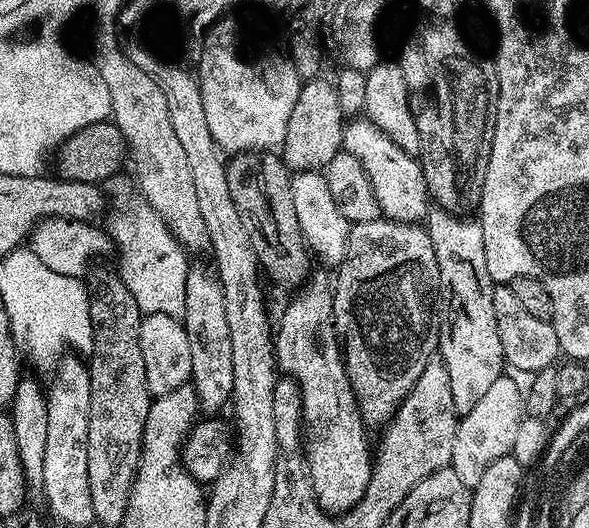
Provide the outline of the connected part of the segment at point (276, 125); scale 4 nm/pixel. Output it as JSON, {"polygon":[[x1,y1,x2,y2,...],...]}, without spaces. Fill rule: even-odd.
{"polygon":[[233,16,226,17,209,31,199,55,199,83,207,126,218,151,229,156,245,150,280,147,287,136,287,120,291,120,291,108,295,104,293,90,265,90,265,82,257,82,257,74,249,66,237,66,233,62,233,50,229,46,233,46,234,35,242,31,243,26]]}

